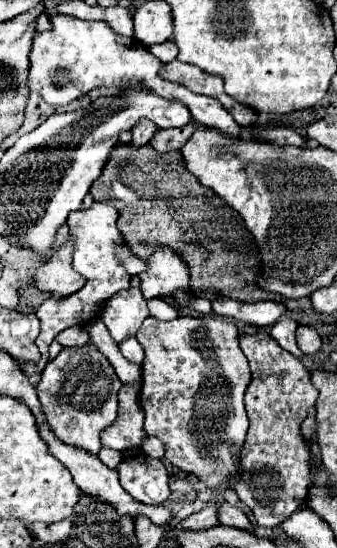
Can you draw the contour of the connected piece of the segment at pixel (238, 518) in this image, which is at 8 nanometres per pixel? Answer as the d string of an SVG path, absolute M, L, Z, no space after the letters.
M227 502L217 504L217 518L219 518L219 522L225 524L225 526L235 526L235 528L243 528L243 530L251 530L251 532L253 532L251 522L249 522L247 516L241 512L241 508L231 506L231 504L227 504Z

